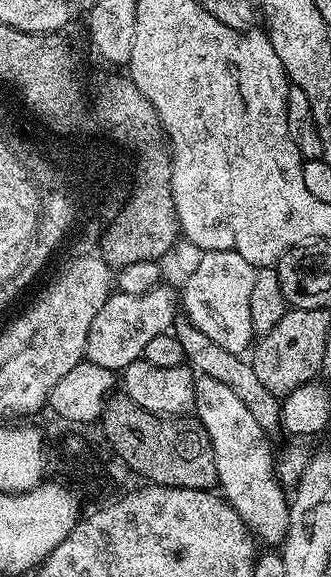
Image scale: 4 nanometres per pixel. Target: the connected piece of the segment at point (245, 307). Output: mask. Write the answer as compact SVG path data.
M207 250L199 258L202 259L195 264L194 271L191 272L182 294L180 290L181 309L182 306L186 309L183 310L185 317L189 318L196 328L200 328L200 332L204 332L204 336L208 336L208 340L212 340L217 346L228 352L239 356L245 355L245 350L247 349L247 353L251 349L256 338L254 317L252 316L252 280L256 268L234 250Z

